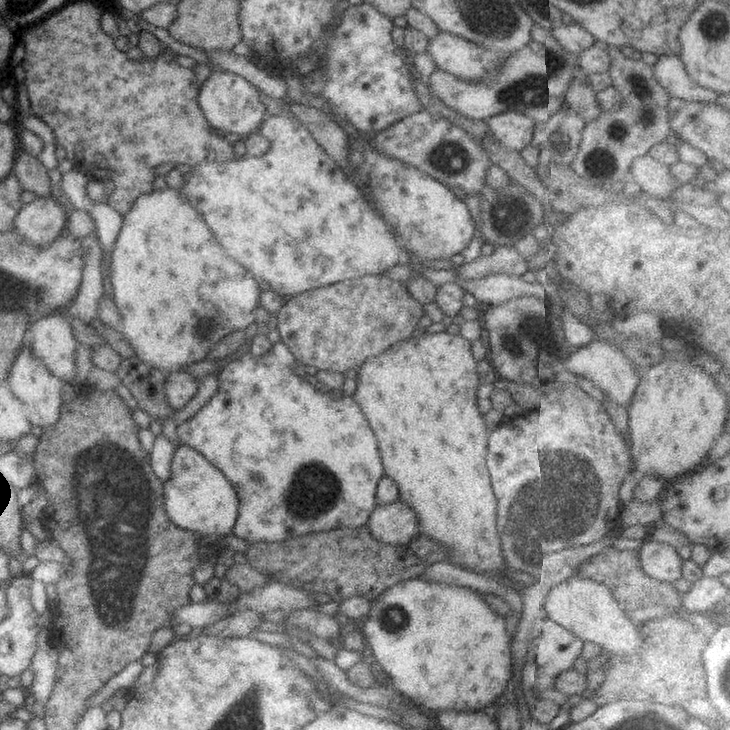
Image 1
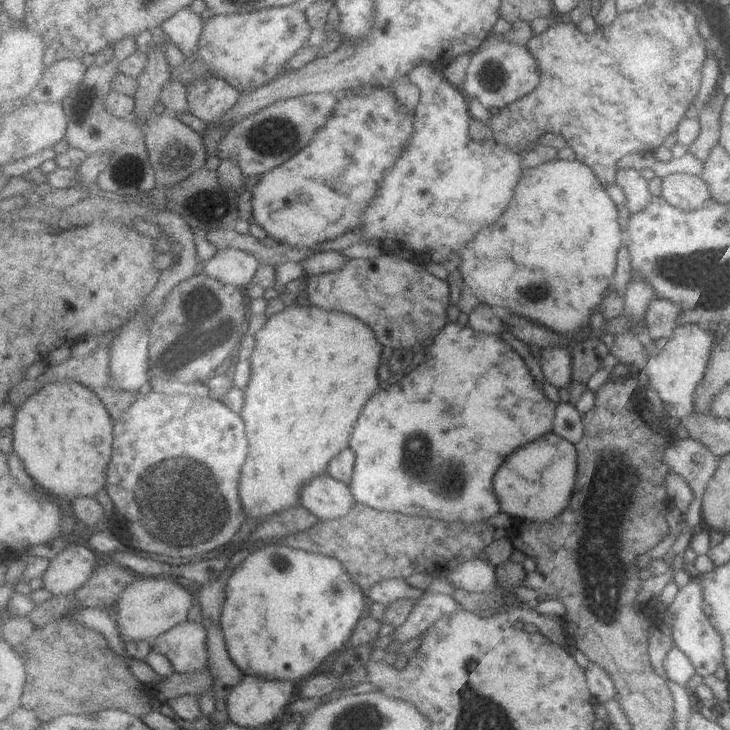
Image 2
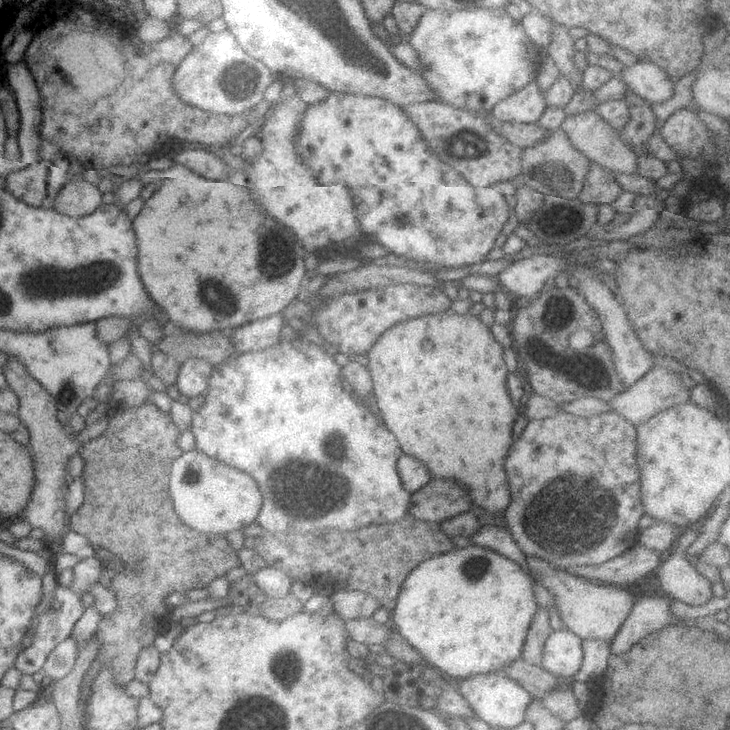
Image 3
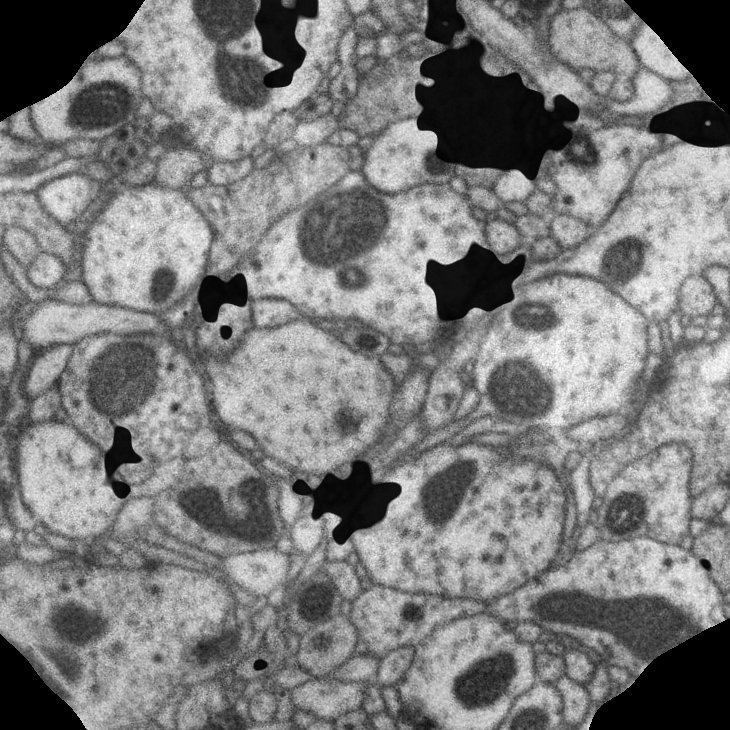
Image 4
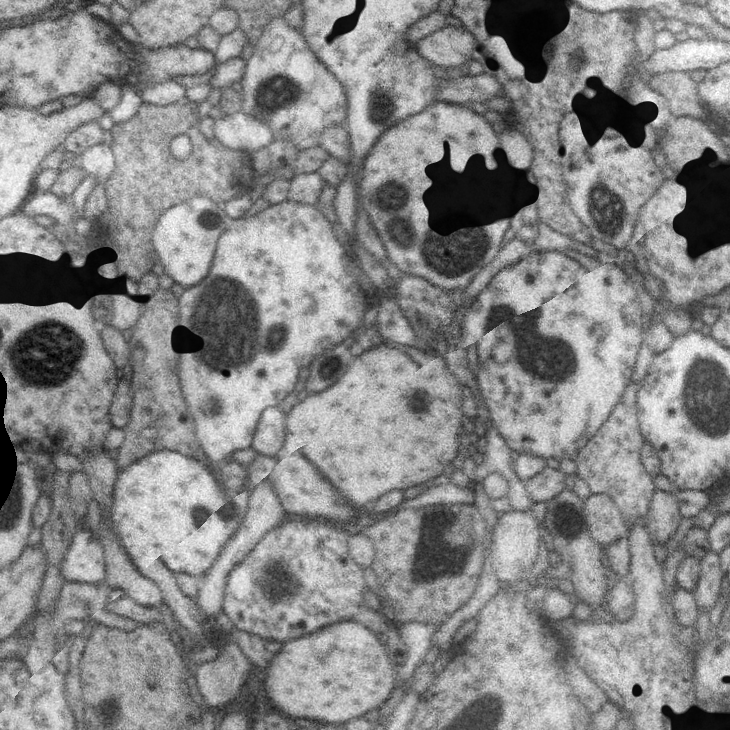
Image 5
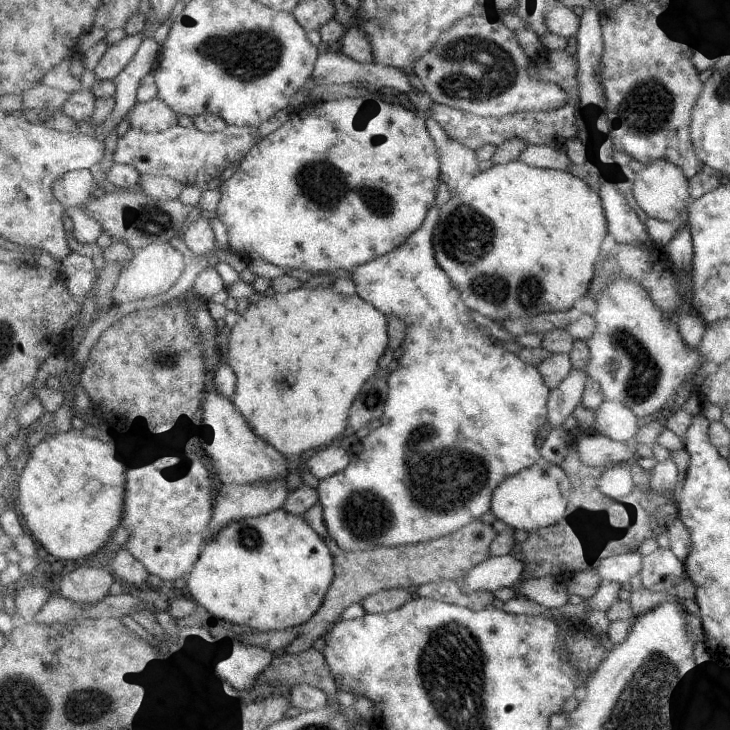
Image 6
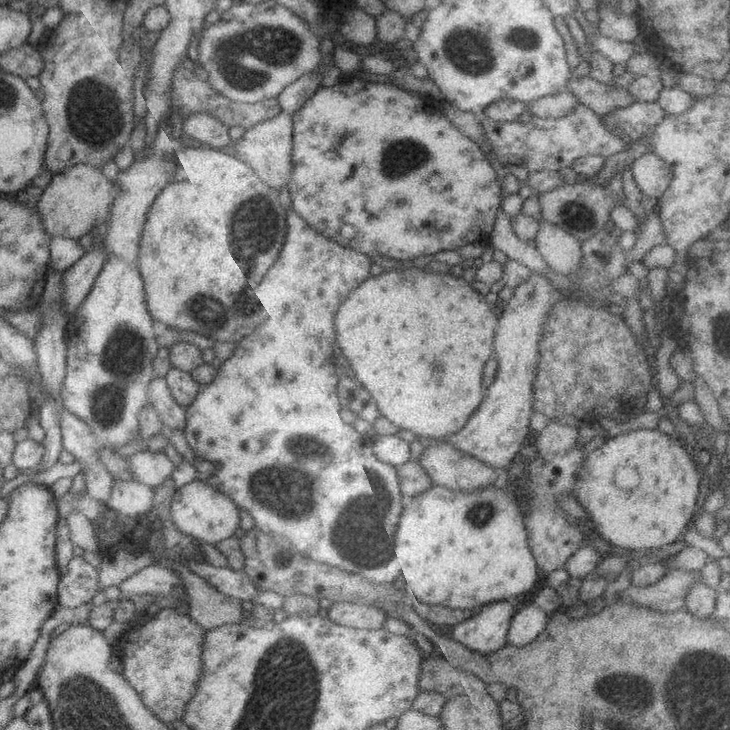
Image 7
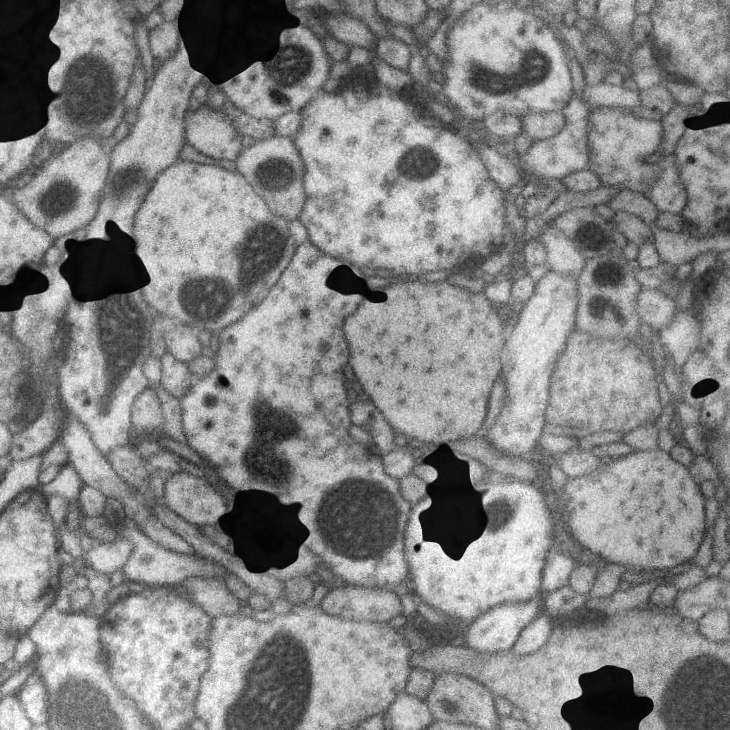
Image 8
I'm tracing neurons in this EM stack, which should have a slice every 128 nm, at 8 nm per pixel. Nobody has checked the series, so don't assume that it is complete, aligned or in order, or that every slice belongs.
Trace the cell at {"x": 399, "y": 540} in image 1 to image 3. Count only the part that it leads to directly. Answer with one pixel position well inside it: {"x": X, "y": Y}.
{"x": 440, "y": 499}

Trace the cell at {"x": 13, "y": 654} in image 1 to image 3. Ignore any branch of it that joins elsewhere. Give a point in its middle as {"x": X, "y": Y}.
{"x": 55, "y": 624}

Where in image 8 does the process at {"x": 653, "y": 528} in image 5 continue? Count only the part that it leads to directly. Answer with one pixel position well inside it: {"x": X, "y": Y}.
{"x": 538, "y": 126}

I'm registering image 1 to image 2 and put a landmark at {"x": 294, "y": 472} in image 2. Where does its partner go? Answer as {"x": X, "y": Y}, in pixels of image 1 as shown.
{"x": 440, "y": 494}

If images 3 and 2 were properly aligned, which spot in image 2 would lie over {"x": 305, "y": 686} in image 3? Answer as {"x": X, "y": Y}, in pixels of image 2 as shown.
{"x": 444, "y": 676}

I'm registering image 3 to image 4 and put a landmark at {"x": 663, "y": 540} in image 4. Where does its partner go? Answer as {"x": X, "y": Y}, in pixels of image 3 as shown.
{"x": 239, "y": 36}

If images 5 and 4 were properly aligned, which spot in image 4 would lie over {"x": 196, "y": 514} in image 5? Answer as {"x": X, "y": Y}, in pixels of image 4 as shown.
{"x": 167, "y": 288}

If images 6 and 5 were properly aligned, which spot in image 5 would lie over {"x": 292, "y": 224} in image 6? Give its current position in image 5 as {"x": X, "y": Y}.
{"x": 529, "y": 394}

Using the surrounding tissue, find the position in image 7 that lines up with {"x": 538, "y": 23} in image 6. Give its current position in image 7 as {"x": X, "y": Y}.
{"x": 184, "y": 9}

